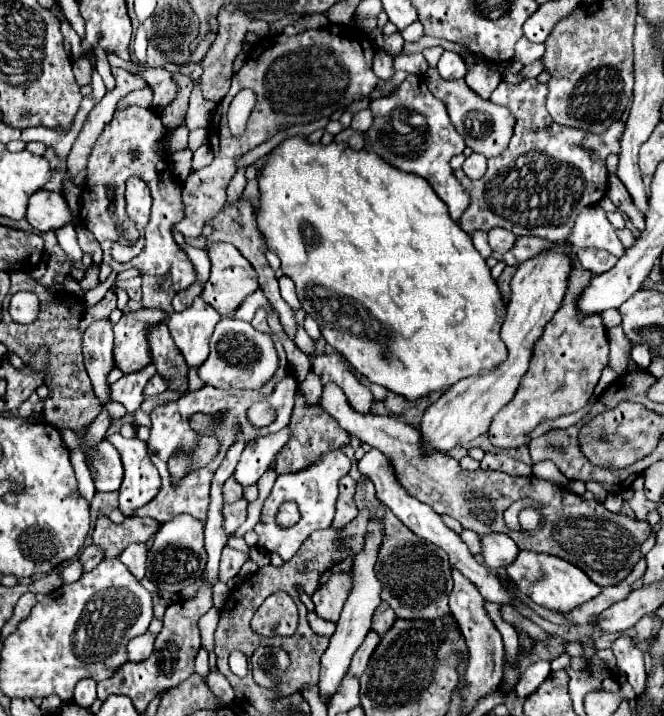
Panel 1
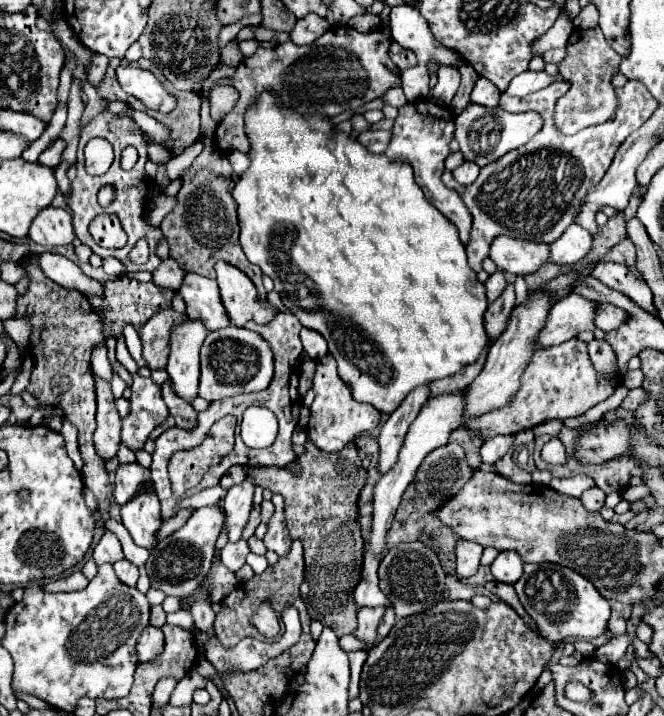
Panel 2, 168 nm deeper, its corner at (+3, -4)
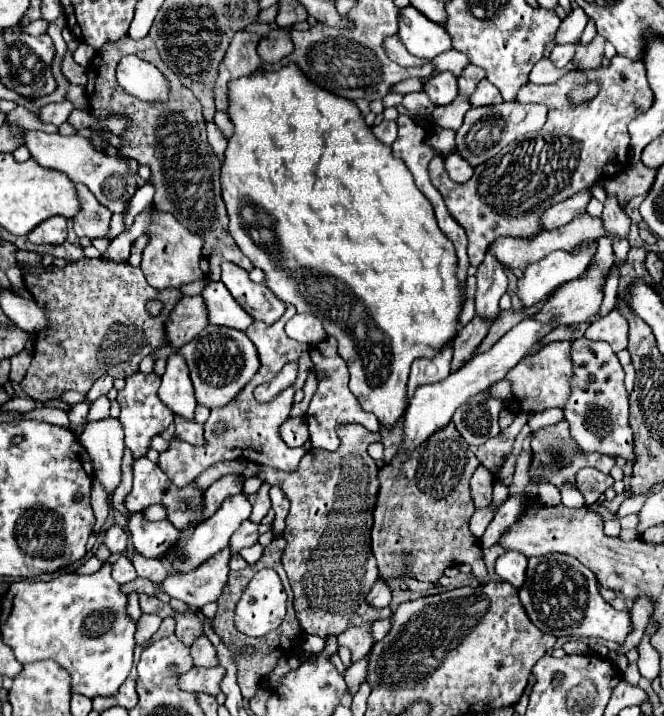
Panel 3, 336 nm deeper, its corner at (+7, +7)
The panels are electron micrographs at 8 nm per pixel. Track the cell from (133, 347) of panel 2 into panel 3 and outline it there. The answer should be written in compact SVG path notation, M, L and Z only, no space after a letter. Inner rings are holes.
M207 325L193 341L180 349L165 346L153 351L157 359L166 358L173 353L179 353L185 359L197 403L207 409L225 407L229 401L233 401L233 397L237 397L237 393L251 381L251 377L259 369L257 349L249 341L249 337L243 331L219 325Z

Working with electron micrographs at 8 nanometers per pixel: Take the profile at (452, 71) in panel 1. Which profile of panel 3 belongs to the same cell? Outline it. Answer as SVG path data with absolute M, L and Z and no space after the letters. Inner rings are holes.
M449 71L439 73L423 89L435 105L449 105L457 97L457 77Z

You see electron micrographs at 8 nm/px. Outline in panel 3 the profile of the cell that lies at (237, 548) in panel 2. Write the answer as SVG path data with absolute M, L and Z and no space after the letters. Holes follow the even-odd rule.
M249 519L243 521L241 527L239 527L239 529L233 533L233 537L231 537L231 543L229 543L231 553L237 553L237 551L243 549L243 547L255 545L257 539L259 539L259 525L257 525L257 523L251 523Z

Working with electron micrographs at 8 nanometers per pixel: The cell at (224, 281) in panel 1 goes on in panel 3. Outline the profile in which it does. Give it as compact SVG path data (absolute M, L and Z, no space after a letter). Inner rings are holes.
M223 263L221 271L223 271L221 281L225 283L225 287L233 295L233 299L253 319L263 321L263 323L273 323L273 321L277 321L285 313L287 305L283 301L279 301L267 289L267 285L253 283L245 269L241 269L241 267L233 265L233 263Z

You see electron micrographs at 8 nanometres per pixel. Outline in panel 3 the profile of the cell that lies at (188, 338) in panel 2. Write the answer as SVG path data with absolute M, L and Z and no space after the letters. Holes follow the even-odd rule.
M171 355L167 363L167 371L161 377L161 387L157 391L159 399L169 407L173 415L193 419L197 401L193 397L193 385L189 381L189 371L179 355Z

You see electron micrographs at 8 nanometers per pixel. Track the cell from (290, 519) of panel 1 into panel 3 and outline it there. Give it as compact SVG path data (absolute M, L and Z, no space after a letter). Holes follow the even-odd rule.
M339 425L337 434L340 446L335 453L323 449L311 449L303 459L295 473L275 471L273 467L263 467L259 479L269 485L277 485L291 499L291 509L287 515L287 527L283 539L287 541L283 549L283 567L287 571L289 583L295 593L295 613L299 625L309 635L329 637L339 635L349 627L359 627L367 621L377 621L389 617L389 609L371 607L365 597L379 577L375 557L371 553L371 527L373 527L373 507L377 501L377 463L369 457L367 447L375 441L381 441L379 433L369 433L361 425Z

